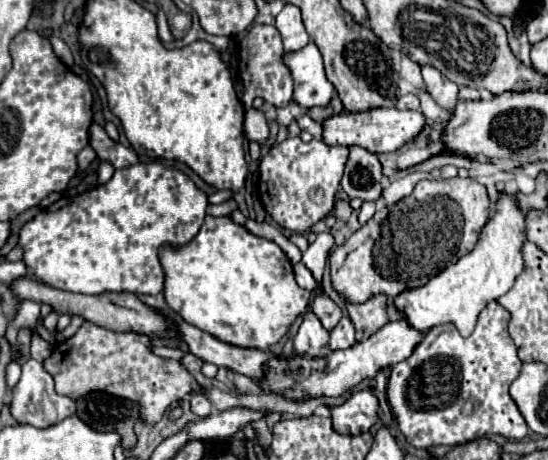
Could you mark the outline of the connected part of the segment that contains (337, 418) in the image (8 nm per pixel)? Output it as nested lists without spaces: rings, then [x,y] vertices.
[[[357,391],[351,395],[349,401],[331,409],[333,429],[341,435],[361,435],[379,421],[377,411],[379,401],[373,391]]]

